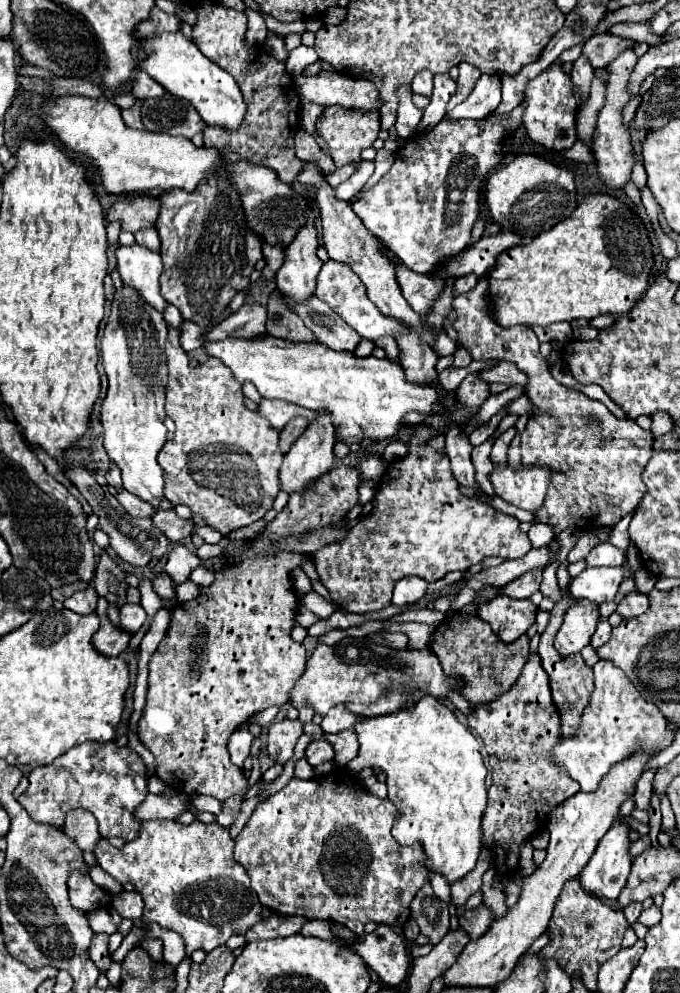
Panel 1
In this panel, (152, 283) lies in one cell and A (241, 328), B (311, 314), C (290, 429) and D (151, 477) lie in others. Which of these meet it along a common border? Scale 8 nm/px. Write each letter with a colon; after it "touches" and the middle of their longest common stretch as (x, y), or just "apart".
A: apart
B: apart
C: apart
D: touches (143, 298)

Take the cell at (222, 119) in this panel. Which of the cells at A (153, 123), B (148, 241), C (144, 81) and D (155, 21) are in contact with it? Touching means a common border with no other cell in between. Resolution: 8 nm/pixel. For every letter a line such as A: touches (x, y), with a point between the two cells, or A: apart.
A: touches (189, 103)
B: apart
C: touches (155, 79)
D: touches (160, 34)

